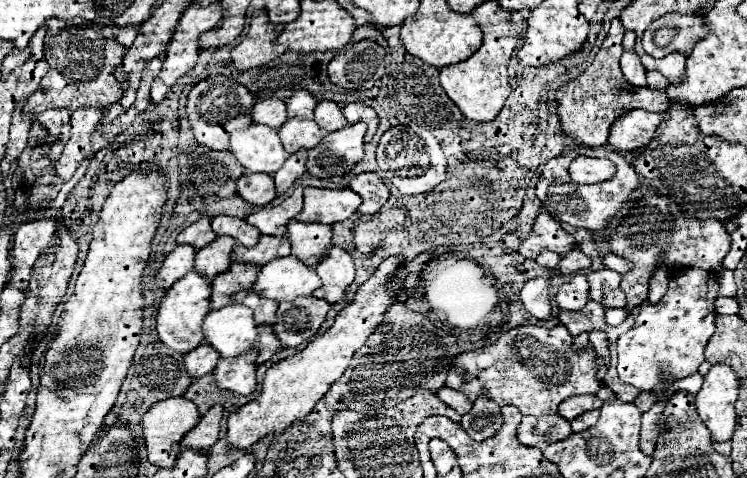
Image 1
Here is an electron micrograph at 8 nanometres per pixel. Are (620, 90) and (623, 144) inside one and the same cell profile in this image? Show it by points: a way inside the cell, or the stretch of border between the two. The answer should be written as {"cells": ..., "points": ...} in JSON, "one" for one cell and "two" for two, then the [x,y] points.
{"cells":"two","points":[[606,146],[611,126],[623,114],[633,109],[643,109],[647,112],[664,112],[666,114]]}

